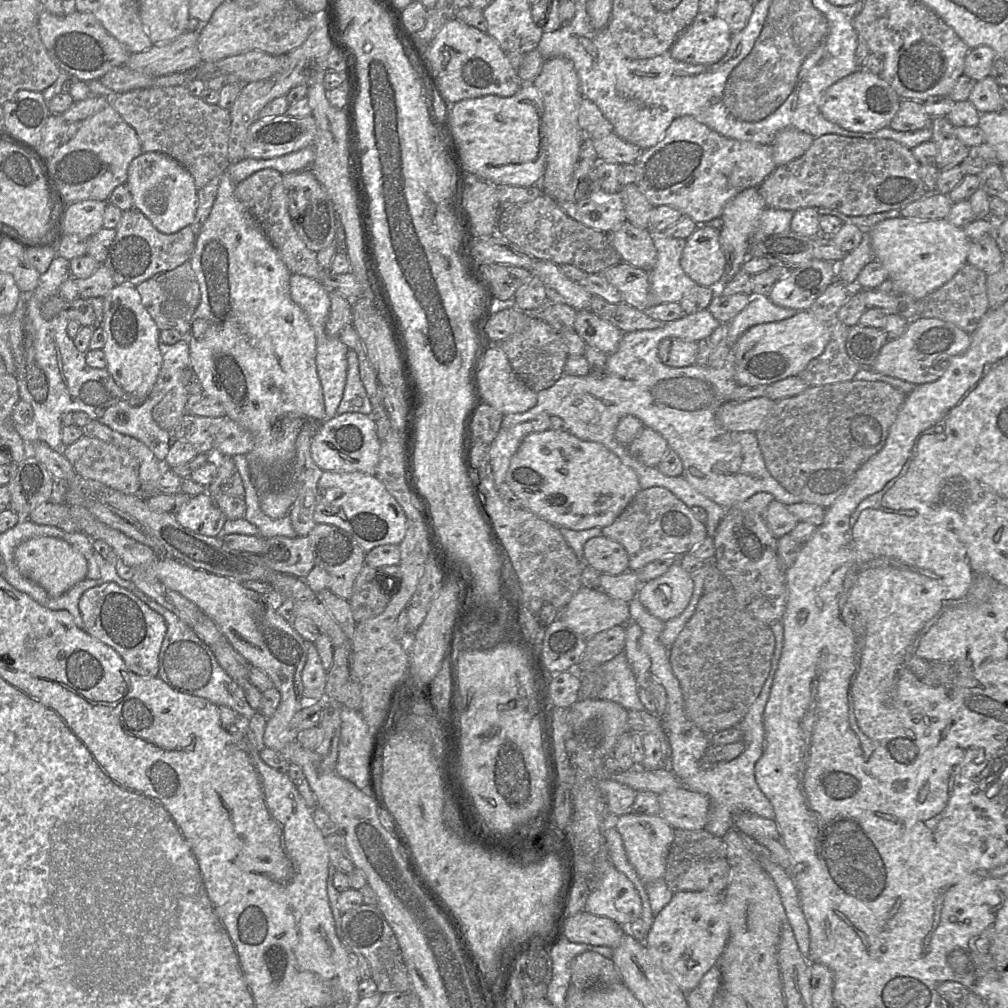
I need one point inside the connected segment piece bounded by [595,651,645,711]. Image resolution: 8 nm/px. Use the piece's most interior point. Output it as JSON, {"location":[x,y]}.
{"location":[619,685]}

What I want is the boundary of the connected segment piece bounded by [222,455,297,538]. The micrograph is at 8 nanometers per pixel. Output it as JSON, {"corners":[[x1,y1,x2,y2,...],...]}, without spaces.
{"corners":[[234,455,232,460,241,476,246,502,245,517,238,520,226,521,222,534,242,534,270,538,274,536,286,536,293,538,297,534,294,531,289,513,282,518,272,519,261,509,260,496,255,488,251,475,250,465,246,455]]}

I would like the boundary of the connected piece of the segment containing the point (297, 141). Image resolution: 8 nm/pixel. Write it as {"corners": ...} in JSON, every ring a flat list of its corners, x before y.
{"corners":[[287,114,256,120,249,128,245,143,245,159,272,159,314,145,317,125,313,116,294,118]]}

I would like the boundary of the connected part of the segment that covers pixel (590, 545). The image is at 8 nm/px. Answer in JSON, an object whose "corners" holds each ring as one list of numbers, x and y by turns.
{"corners":[[603,535,592,537,585,543,584,562,597,572,610,575,629,570,629,556,624,546]]}

